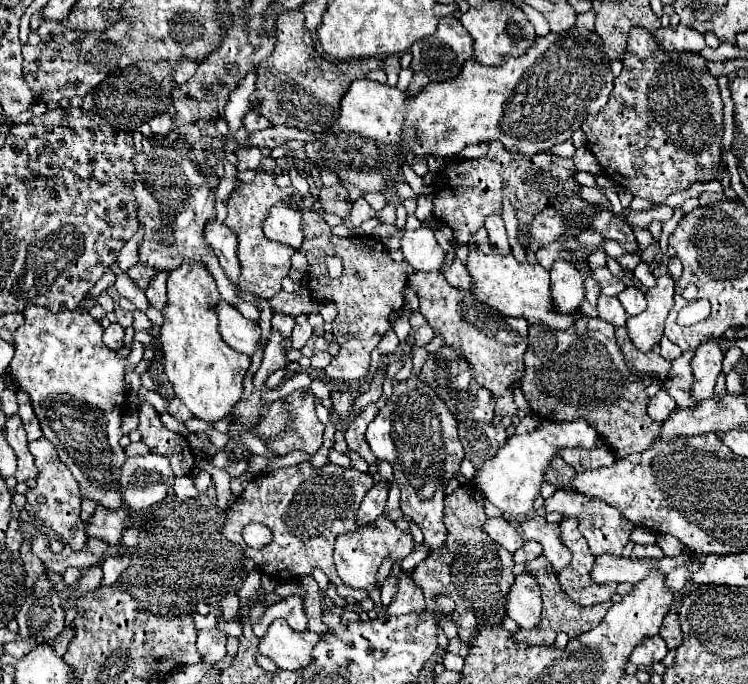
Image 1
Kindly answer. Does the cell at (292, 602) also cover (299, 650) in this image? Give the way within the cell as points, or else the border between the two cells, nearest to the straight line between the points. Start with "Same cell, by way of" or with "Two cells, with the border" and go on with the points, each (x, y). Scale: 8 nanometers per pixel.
Two cells, with the border (259, 639), (264, 637), (266, 630), (269, 629), (269, 625), (278, 618), (286, 620), (293, 629), (299, 631), (307, 629)

